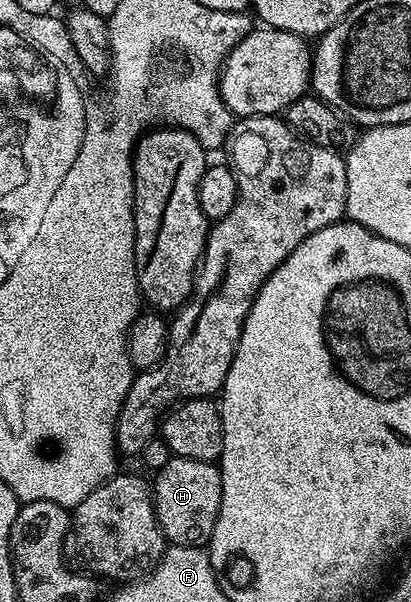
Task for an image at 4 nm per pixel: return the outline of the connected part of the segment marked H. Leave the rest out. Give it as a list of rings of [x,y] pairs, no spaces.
[[[171,457],[167,465],[156,472],[151,483],[153,508],[157,524],[166,540],[173,545],[196,547],[208,544],[215,529],[221,504],[221,469],[216,462],[204,463],[198,459]]]

